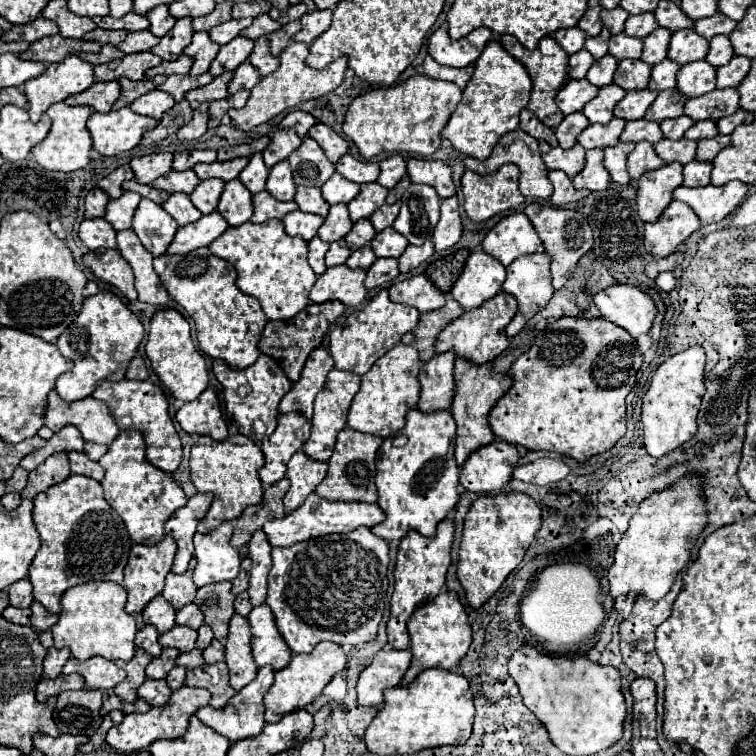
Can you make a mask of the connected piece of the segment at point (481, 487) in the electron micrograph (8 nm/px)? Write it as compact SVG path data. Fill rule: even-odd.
M492 441L484 445L466 459L460 469L460 483L468 491L476 493L496 493L502 491L518 463L518 449L506 441Z

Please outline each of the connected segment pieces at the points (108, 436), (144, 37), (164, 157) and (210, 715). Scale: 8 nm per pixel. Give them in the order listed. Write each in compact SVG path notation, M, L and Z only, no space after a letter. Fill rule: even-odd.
M50 391L44 411L44 425L54 433L64 425L76 425L86 441L110 445L118 435L118 427L108 413L106 403L100 403L92 397L66 403L56 391Z
M148 29L146 31L130 31L126 39L118 45L120 51L124 53L140 53L140 51L150 51L160 39L152 35Z
M152 153L144 157L136 157L130 161L134 177L138 183L152 183L156 177L168 173L172 169L172 153Z
M260 667L258 669L258 677L250 685L246 685L244 689L240 689L222 709L214 709L214 707L206 705L206 707L202 707L202 709L196 711L196 717L202 723L206 723L208 727L212 727L214 731L218 731L220 735L224 735L232 743L240 741L240 739L246 739L246 737L254 737L254 735L258 735L262 731L262 727L266 723L264 721L262 699L266 695L266 691L270 689L272 681L274 681L274 669L272 667Z

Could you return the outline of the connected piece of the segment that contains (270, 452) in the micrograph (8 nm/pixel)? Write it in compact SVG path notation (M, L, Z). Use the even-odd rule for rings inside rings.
M300 413L278 415L276 431L262 439L262 453L266 463L260 469L260 481L264 485L272 485L284 477L290 457L302 449L302 445L308 441L308 435L310 423Z

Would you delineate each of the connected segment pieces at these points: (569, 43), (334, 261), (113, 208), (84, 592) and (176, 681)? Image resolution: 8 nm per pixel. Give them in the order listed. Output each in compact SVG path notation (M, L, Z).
M570 27L570 29L560 29L554 33L554 39L560 43L560 47L572 55L576 51L580 51L584 47L584 41L586 41L586 35L584 31L580 31L580 27Z
M344 239L334 241L334 243L330 243L330 249L328 249L328 253L326 253L326 265L328 265L328 267L342 265L342 263L346 263L348 257L350 257L350 249L346 247Z
M124 191L122 197L118 199L110 199L108 207L106 207L106 215L104 219L108 223L112 223L112 227L116 231L124 231L130 227L132 223L132 217L134 217L134 211L140 203L140 195L138 193L132 193L132 191Z
M84 583L68 589L62 595L62 611L58 615L58 623L52 627L54 647L70 647L72 657L84 661L88 657L100 655L104 659L130 661L136 647L136 621L132 615L124 611L126 589L116 583Z
M174 667L174 669L168 673L166 681L168 681L170 689L176 691L176 689L180 689L180 687L184 685L184 677L186 677L186 669L184 669L184 667Z

